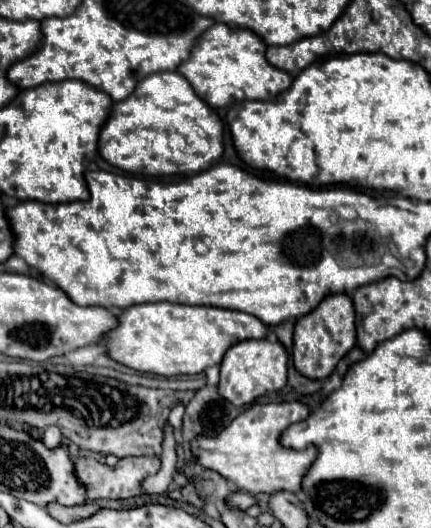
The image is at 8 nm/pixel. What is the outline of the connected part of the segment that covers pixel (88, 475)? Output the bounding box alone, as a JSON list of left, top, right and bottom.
[75,456,161,500]

